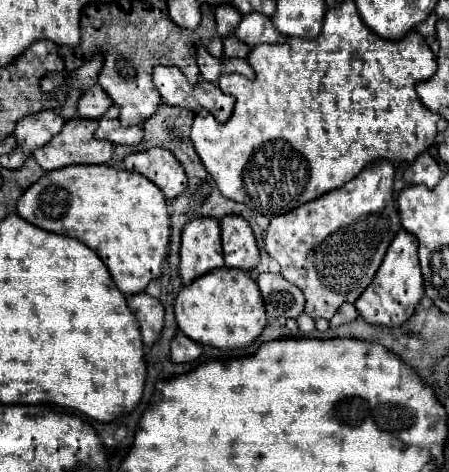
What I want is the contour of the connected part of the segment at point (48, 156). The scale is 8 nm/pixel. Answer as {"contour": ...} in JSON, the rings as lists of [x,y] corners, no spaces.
{"contour":[[[73,117],[65,123],[61,133],[57,133],[47,145],[39,147],[33,157],[43,171],[61,169],[75,163],[109,163],[113,155],[113,145],[95,139],[95,129],[95,119]]]}

